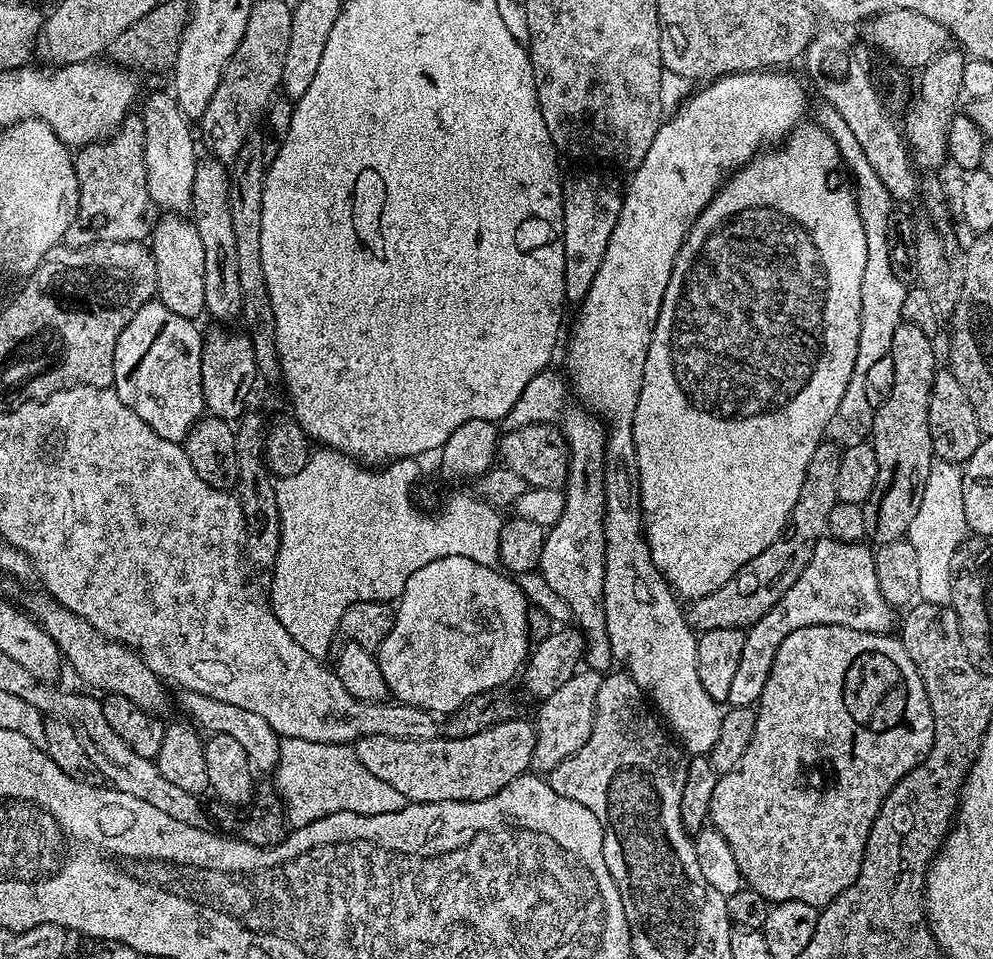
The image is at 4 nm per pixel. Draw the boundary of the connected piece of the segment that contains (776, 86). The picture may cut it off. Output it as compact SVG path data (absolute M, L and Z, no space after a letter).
M784 70L734 72L705 83L701 92L693 91L677 111L661 123L658 134L654 134L650 142L650 150L646 150L646 158L642 158L642 166L631 173L628 188L626 184L622 214L618 214L614 234L610 234L610 246L606 246L602 266L598 266L590 290L579 301L581 316L568 340L567 375L574 385L575 395L580 395L579 399L602 417L606 439L612 443L612 448L616 448L616 460L632 460L636 453L632 423L638 394L642 390L646 354L654 338L654 326L662 310L662 298L670 282L676 255L689 228L700 217L700 211L712 201L729 169L747 164L765 147L764 140L779 141L805 119L804 107L808 100L804 97L804 88L786 73Z

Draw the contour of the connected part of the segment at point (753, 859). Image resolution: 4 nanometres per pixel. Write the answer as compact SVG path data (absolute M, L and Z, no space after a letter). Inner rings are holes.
M806 626L802 630L794 630L794 634L786 634L782 646L778 646L778 654L770 666L770 674L766 678L766 686L762 686L762 694L756 709L756 725L754 738L750 738L750 746L746 746L746 754L742 754L742 762L734 766L734 770L723 773L714 786L714 798L710 802L710 824L730 842L730 851L734 854L734 862L738 862L738 870L744 875L744 883L762 898L772 904L782 902L806 902L810 906L823 910L827 904L842 890L849 888L856 881L862 866L862 858L866 850L866 842L870 834L870 826L874 826L874 818L878 818L878 810L888 797L888 792L910 770L917 768L924 760L924 755L934 742L934 718L930 710L930 702L926 698L926 690L922 686L922 678L910 662L910 654L906 654L903 644L892 634L875 632L859 632L846 626Z

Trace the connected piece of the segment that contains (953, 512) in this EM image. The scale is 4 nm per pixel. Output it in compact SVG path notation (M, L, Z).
M936 460L930 470L930 478L926 478L926 494L922 494L922 506L918 506L918 514L914 514L914 522L906 537L907 543L917 552L919 569L919 599L925 604L947 605L952 599L952 579L950 578L950 562L954 554L964 543L970 529L966 518L966 506L962 502L961 465L951 464L949 460Z

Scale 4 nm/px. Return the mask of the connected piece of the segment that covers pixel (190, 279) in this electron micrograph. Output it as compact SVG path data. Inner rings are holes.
M164 214L156 221L150 237L152 257L156 263L156 296L159 303L165 304L174 314L182 314L182 318L195 321L196 316L204 316L204 291L206 290L206 253L202 250L202 238L198 238L198 230L191 219L180 214Z

